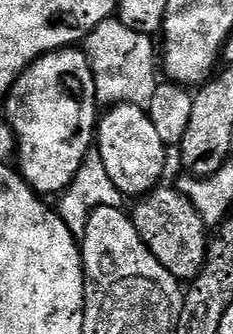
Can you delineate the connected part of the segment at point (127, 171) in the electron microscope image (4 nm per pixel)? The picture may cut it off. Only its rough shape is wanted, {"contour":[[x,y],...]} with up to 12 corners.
{"contour":[[145,107],[100,116],[96,158],[122,196],[164,180],[165,143]]}

